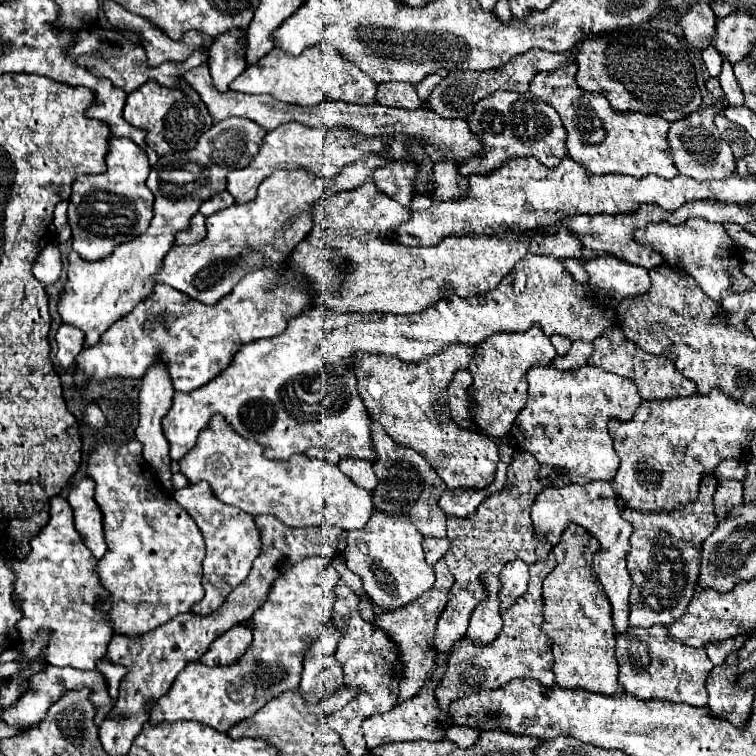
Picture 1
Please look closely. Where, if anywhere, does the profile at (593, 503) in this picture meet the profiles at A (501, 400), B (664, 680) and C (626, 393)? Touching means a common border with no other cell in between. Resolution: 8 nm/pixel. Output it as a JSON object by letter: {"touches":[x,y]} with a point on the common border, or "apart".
{"A":"apart","B":{"touches":[624,631]},"C":{"touches":[588,483]}}

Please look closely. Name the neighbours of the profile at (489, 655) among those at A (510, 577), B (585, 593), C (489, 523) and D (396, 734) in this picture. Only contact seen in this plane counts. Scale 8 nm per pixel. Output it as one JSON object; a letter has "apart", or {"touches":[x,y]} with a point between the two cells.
{"A":{"touches":[521,594]},"B":{"touches":[544,617]},"C":{"touches":[541,561]},"D":{"touches":[438,681]}}

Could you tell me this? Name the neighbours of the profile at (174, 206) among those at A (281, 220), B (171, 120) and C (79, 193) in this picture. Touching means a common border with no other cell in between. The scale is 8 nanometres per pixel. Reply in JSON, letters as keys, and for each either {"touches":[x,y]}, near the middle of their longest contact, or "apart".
{"A":{"touches":[161,264]},"B":{"touches":[190,149]},"C":{"touches":[130,239]}}

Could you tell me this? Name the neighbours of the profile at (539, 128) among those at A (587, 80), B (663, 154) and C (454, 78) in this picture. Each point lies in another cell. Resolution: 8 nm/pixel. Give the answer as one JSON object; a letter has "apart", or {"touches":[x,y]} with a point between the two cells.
{"A":"apart","B":{"touches":[559,117]},"C":{"touches":[492,93]}}

